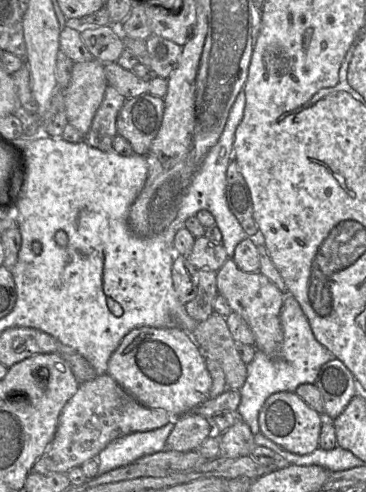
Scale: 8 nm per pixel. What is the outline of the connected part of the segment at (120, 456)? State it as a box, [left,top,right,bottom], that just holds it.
[98,422,175,476]

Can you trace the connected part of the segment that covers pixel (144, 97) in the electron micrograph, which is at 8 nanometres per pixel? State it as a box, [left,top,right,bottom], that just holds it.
[116,93,163,156]

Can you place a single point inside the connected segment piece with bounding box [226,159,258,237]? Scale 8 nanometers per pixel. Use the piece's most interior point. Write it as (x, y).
(238, 197)

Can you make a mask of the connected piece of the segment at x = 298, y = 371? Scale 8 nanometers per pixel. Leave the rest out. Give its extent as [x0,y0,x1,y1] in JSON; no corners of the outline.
[237,295,335,435]

